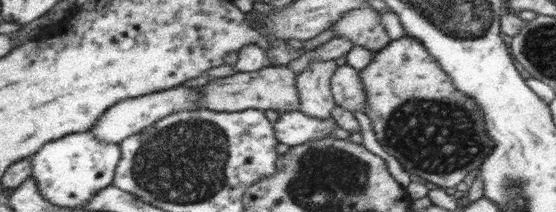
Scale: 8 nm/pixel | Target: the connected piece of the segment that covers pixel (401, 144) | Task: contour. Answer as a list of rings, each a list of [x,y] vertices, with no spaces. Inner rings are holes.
[[[406,35],[388,42],[382,50],[375,52],[366,67],[359,70],[367,100],[364,113],[370,119],[375,140],[384,152],[396,159],[406,173],[442,189],[454,188],[459,184],[468,171],[474,171],[480,166],[494,147],[492,139],[488,139],[484,133],[484,121],[478,107],[474,107],[474,101],[464,93],[456,91],[446,75],[420,40]]]

